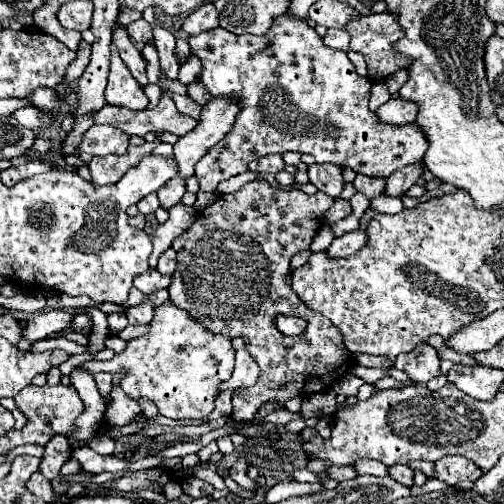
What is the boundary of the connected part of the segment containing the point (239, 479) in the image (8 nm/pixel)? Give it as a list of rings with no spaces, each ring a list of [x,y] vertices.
[[[231,470],[231,472],[229,472],[229,476],[231,476],[231,478],[238,484],[240,485],[243,489],[246,490],[255,490],[257,489],[257,485],[255,483],[254,480],[250,479],[247,474],[246,471],[233,471]]]

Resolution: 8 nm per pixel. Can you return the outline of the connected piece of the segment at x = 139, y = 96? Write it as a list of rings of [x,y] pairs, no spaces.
[[[113,42],[110,51],[109,84],[105,88],[107,104],[125,106],[131,110],[145,110],[149,104],[149,98],[143,92],[143,86],[131,76],[131,72],[127,72],[127,66],[119,58]]]

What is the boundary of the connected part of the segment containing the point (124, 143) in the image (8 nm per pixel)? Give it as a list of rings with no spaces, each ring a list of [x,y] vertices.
[[[91,126],[83,142],[79,144],[79,152],[87,152],[91,156],[107,156],[107,154],[125,154],[129,146],[129,135],[119,132],[111,126]]]

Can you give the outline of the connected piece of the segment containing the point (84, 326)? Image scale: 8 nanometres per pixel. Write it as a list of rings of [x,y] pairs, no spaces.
[[[76,314],[72,319],[70,327],[73,328],[77,333],[81,333],[88,337],[91,333],[92,322],[91,319],[84,314]]]

